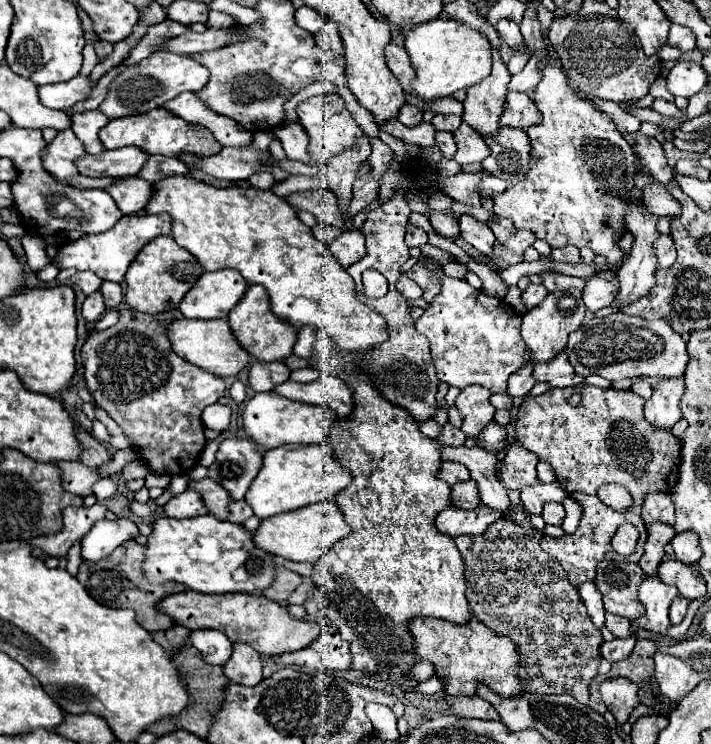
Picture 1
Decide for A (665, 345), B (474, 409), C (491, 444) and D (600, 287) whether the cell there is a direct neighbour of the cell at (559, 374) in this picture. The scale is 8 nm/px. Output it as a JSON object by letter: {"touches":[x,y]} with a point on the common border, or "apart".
{"A":{"touches":[572,366]},"B":"apart","C":"apart","D":"apart"}

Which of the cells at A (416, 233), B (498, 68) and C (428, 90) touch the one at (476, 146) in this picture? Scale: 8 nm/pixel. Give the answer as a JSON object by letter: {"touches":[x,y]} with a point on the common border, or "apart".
{"A":"apart","B":{"touches":[473,128]},"C":"apart"}

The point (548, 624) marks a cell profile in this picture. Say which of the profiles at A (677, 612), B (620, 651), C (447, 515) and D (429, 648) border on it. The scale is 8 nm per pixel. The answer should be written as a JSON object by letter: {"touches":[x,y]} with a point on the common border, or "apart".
{"A":"apart","B":{"touches":[599,649]},"C":{"touches":[479,533]},"D":{"touches":[511,640]}}

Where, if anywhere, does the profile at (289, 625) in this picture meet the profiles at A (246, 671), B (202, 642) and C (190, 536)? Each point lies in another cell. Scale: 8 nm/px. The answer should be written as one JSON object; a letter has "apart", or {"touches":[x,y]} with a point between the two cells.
{"A":{"touches":[251,646]},"B":{"touches":[217,630]},"C":{"touches":[221,594]}}

